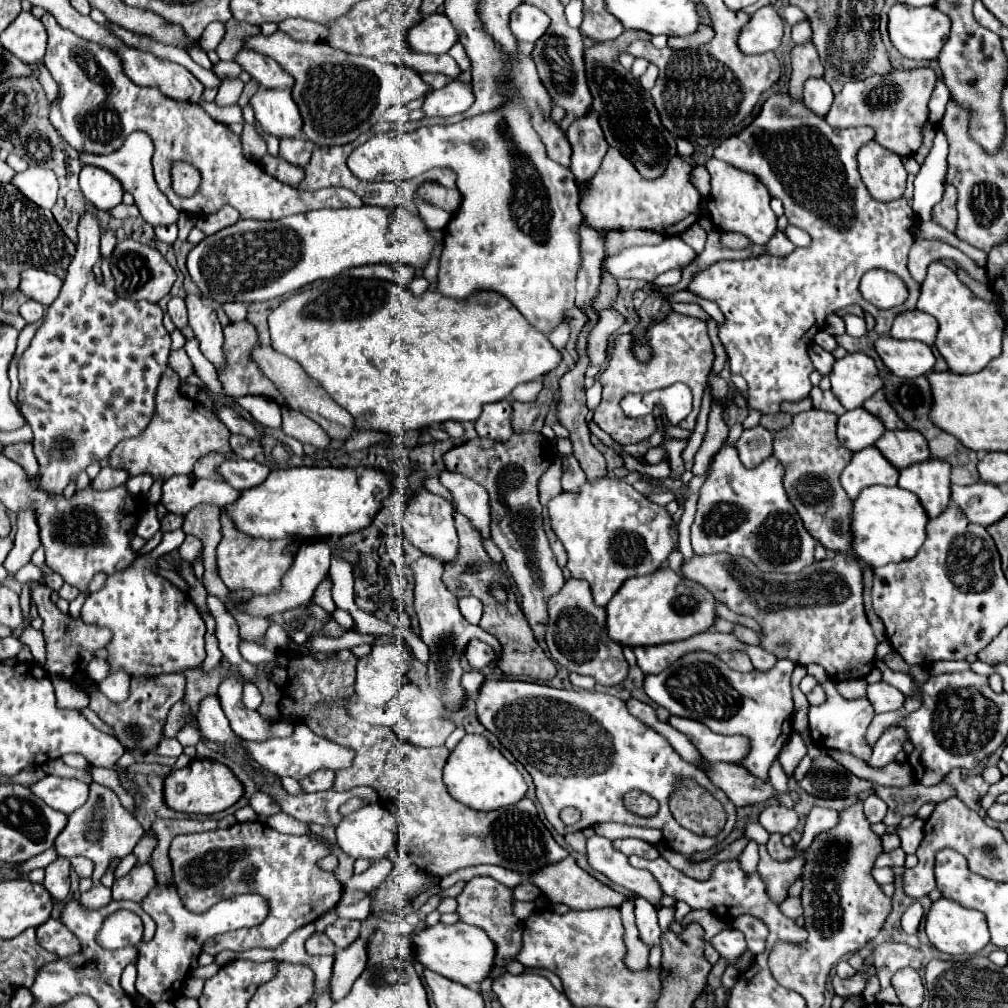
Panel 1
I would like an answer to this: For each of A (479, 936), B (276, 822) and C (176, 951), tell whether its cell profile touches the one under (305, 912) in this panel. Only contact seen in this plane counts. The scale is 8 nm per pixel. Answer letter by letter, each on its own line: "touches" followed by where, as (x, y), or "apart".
A: apart
B: touches (284, 832)
C: touches (216, 904)

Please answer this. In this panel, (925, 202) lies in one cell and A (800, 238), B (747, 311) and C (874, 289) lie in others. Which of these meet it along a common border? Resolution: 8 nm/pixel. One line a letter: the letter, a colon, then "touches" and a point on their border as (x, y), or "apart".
A: apart
B: touches (913, 212)
C: apart

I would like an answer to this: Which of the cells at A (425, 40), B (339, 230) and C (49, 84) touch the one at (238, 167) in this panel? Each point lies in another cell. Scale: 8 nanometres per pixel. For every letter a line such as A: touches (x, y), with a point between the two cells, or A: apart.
A: apart
B: touches (301, 212)
C: touches (54, 80)

